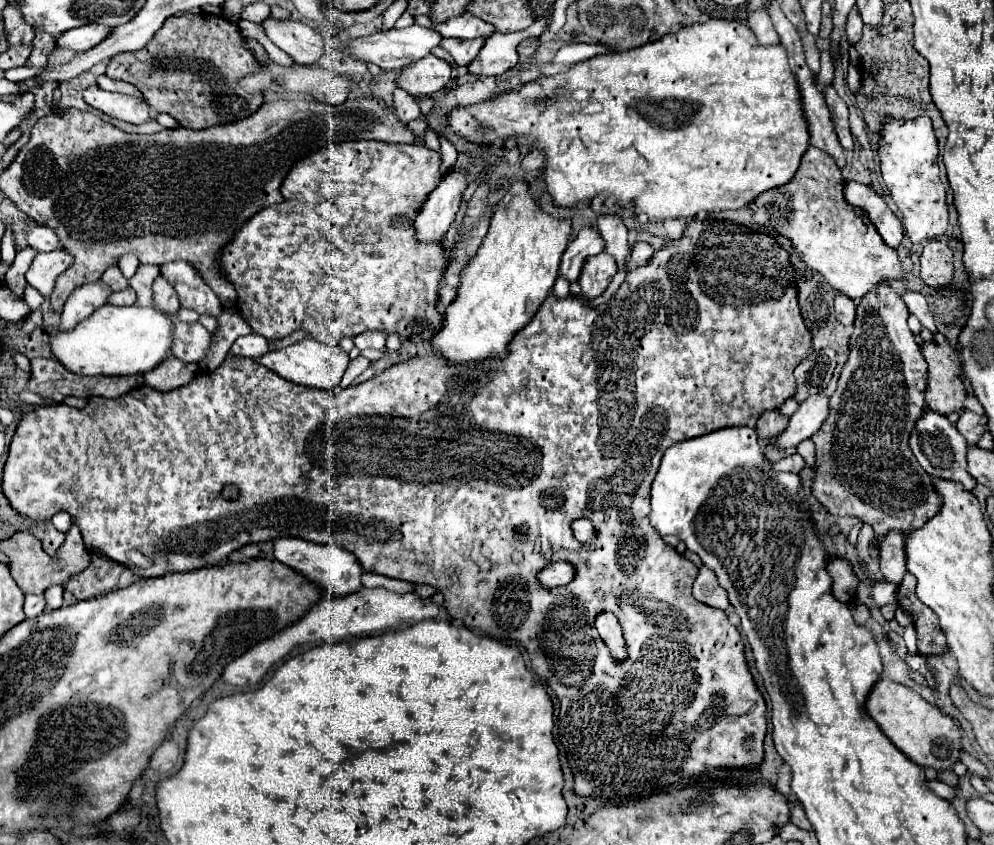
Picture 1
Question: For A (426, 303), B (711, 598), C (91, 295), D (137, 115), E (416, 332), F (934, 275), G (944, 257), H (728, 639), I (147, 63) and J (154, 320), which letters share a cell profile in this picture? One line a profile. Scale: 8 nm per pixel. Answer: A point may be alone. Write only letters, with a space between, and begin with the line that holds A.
A E
B
C
D
F G
H
I
J

